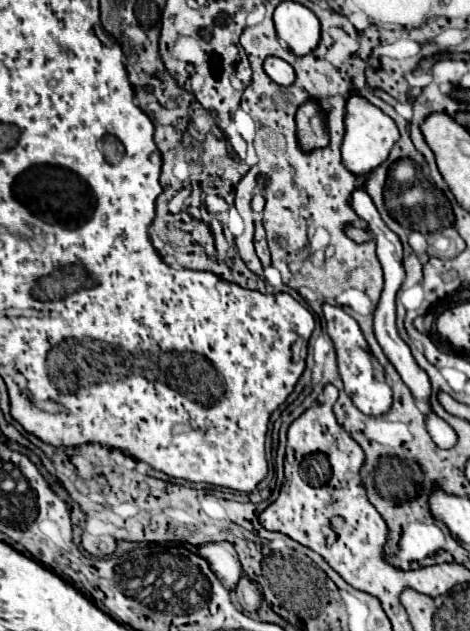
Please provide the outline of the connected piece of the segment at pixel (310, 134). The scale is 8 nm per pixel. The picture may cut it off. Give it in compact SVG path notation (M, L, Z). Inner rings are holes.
M307 102L301 110L297 110L297 142L305 152L325 148L329 144L325 114L317 102Z

